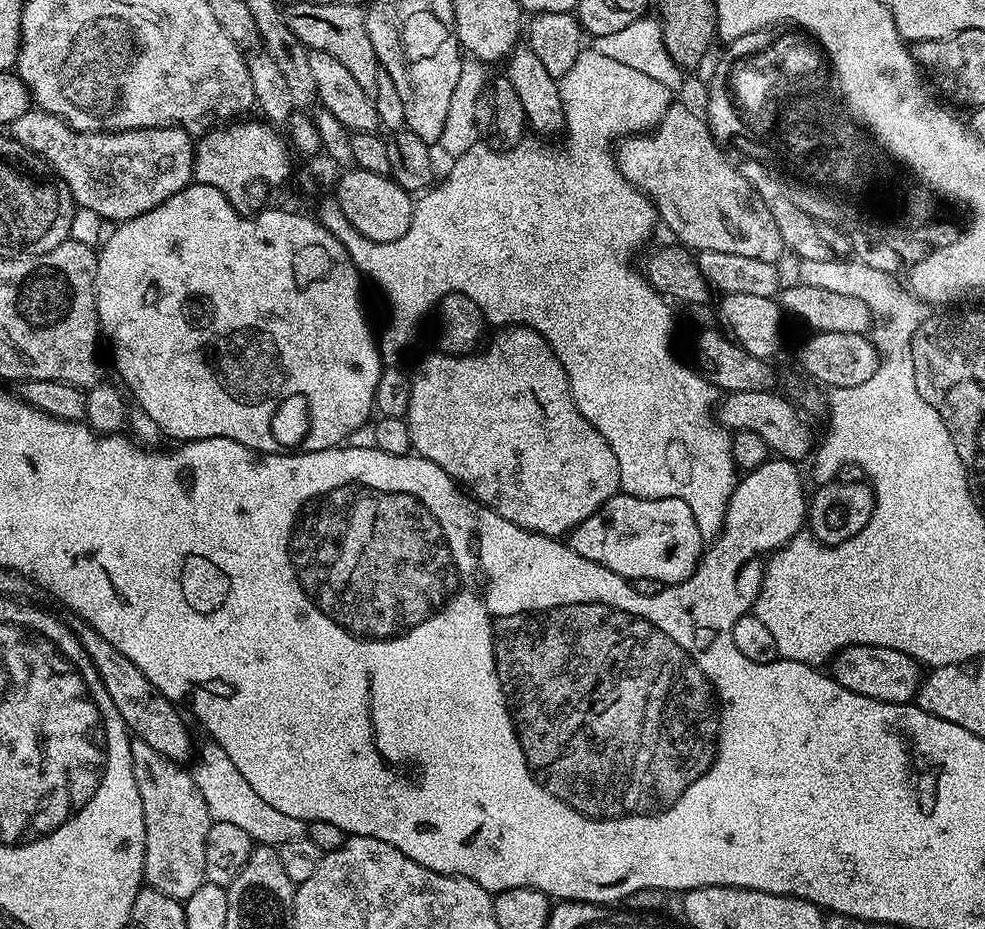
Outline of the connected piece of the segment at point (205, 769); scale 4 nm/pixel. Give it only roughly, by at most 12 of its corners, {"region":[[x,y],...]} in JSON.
{"region":[[220,746],[192,766],[214,822],[277,848],[307,835],[307,821],[279,813],[251,789]]}

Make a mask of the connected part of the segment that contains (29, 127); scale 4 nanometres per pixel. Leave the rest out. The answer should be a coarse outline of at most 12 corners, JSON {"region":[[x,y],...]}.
{"region":[[32,106],[10,135],[111,222],[193,183],[179,126],[79,132]]}

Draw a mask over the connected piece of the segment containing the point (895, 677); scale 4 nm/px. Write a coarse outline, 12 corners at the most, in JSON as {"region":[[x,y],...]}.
{"region":[[859,644],[832,657],[846,690],[907,704],[922,668],[886,646]]}

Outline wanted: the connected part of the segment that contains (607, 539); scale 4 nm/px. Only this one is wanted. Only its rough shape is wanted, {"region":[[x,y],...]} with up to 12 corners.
{"region":[[617,494],[567,533],[631,582],[694,574],[706,538],[682,498]]}

